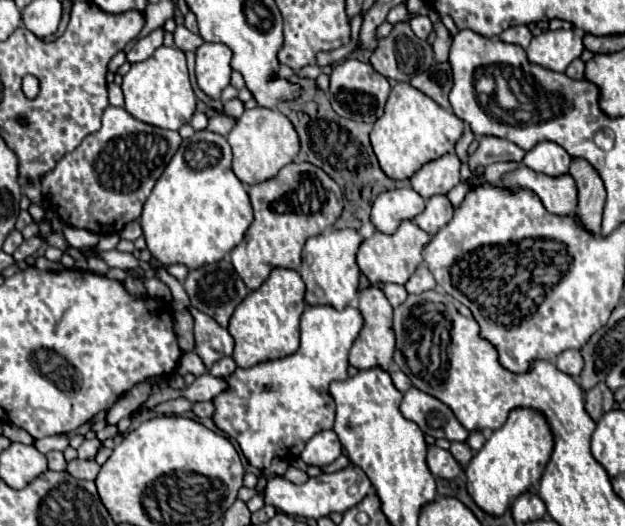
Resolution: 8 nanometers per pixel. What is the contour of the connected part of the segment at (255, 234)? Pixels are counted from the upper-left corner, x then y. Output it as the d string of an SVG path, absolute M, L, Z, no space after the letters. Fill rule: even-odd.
M290 163L278 171L278 177L252 185L248 189L254 221L244 235L244 243L232 249L232 265L250 291L258 289L274 267L300 269L300 253L308 237L320 235L342 215L338 185L316 165Z

